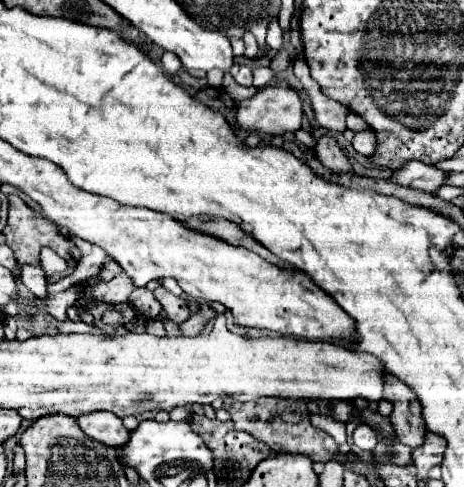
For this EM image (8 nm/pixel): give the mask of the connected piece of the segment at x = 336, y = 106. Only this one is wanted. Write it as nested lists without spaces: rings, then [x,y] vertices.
[[[319,87],[307,91],[309,99],[311,99],[311,107],[315,111],[315,119],[321,127],[333,131],[333,133],[345,133],[345,119],[347,119],[347,113],[349,109],[343,107],[341,103],[337,101],[331,101],[329,97],[321,95]]]

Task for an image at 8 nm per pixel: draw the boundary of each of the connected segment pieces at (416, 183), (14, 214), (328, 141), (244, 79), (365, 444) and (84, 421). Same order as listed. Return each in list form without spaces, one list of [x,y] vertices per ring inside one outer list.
[[[409,161],[401,169],[397,169],[391,177],[393,183],[401,183],[409,189],[419,189],[423,193],[433,193],[443,185],[447,173],[435,169],[433,165],[425,165],[421,161]]]
[[[9,195],[9,219],[7,219],[7,227],[3,229],[3,235],[7,237],[7,245],[13,249],[19,265],[25,265],[25,263],[31,263],[31,265],[37,265],[39,263],[39,251],[41,247],[51,247],[51,249],[57,249],[61,253],[67,253],[71,261],[77,261],[79,259],[79,249],[75,247],[75,243],[69,239],[69,237],[63,237],[57,229],[55,223],[51,223],[49,219],[45,217],[39,217],[21,197],[17,195]]]
[[[323,135],[315,145],[317,159],[323,163],[323,167],[331,169],[333,173],[353,173],[353,165],[349,157],[341,151],[337,141],[333,137]]]
[[[235,65],[231,69],[231,75],[235,77],[235,81],[239,85],[245,85],[245,87],[251,87],[253,85],[253,71],[247,65]]]
[[[359,425],[359,427],[353,431],[353,445],[355,445],[357,449],[363,449],[363,451],[373,451],[373,447],[377,445],[373,427],[369,427],[369,425]]]
[[[97,411],[97,413],[85,413],[81,417],[77,417],[79,427],[85,431],[87,437],[109,445],[109,447],[119,447],[127,441],[129,431],[123,427],[121,419],[113,413],[105,413],[105,411]]]

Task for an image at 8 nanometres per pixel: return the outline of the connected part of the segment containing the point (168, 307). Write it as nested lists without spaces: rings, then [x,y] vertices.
[[[157,287],[157,289],[153,291],[153,295],[155,295],[155,299],[161,303],[161,307],[163,307],[163,311],[167,313],[167,319],[169,319],[169,321],[181,325],[181,323],[191,315],[191,311],[189,311],[185,299],[181,299],[181,297],[169,293],[165,287]]]

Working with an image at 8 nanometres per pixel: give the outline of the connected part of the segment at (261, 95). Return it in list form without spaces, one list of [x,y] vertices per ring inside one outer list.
[[[283,81],[277,83],[277,87],[269,85],[265,89],[261,89],[257,95],[253,95],[251,99],[243,99],[243,101],[237,103],[237,125],[243,131],[281,135],[281,133],[287,133],[287,131],[297,131],[301,127],[301,117],[303,117],[301,99]]]

